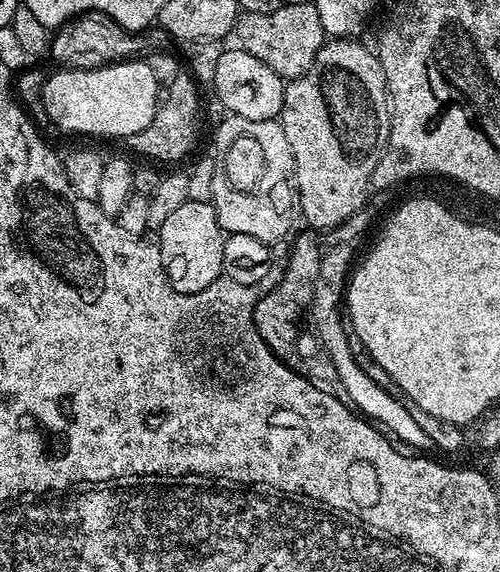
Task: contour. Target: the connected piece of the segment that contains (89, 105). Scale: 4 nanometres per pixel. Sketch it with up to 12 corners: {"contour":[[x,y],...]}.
{"contour":[[148,62],[57,71],[44,114],[81,135],[138,135],[159,106]]}

